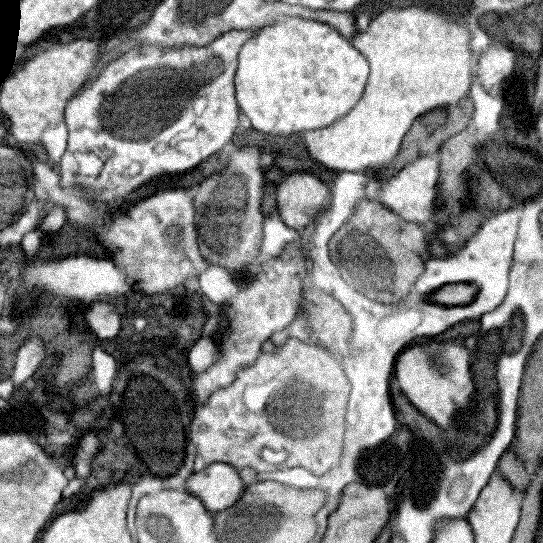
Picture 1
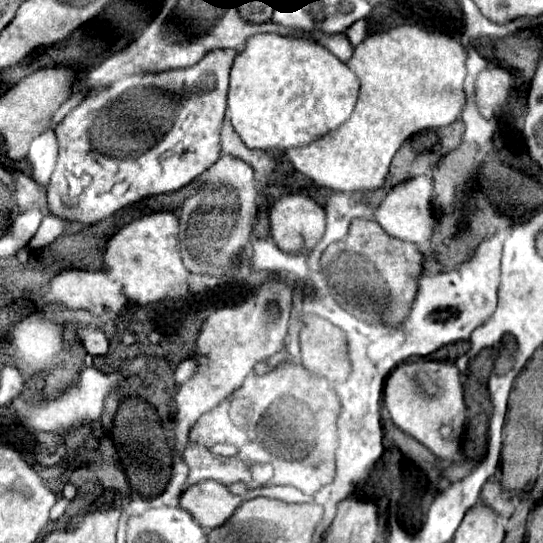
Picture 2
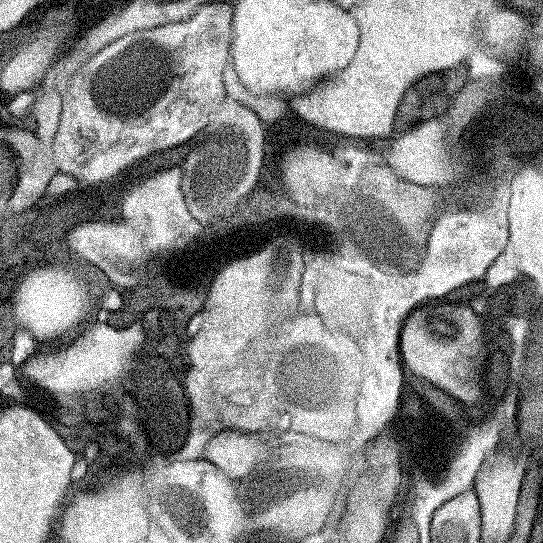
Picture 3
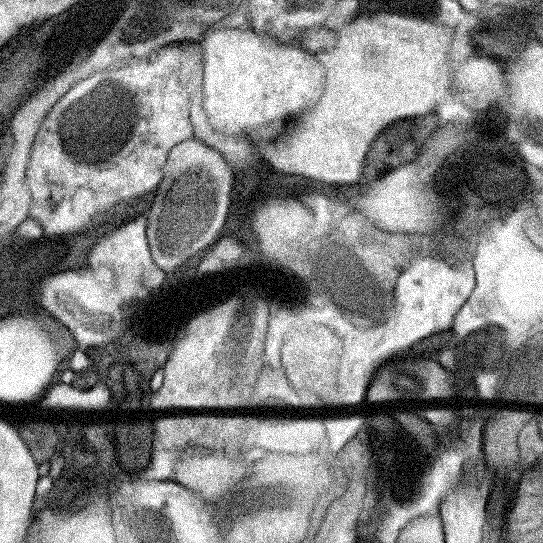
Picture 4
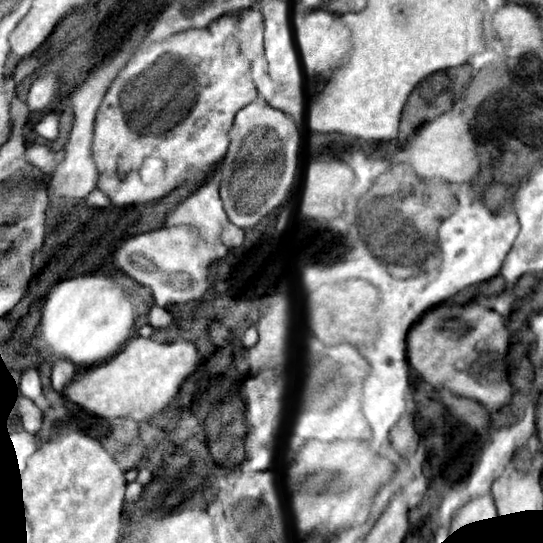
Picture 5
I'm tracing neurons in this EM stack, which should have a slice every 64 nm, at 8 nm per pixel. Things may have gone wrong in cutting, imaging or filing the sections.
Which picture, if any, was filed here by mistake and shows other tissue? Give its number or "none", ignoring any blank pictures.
none

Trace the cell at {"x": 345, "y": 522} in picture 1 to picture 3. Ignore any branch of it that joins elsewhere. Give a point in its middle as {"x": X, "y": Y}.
{"x": 363, "y": 525}

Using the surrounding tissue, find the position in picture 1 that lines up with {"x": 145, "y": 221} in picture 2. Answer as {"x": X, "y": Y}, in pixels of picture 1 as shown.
{"x": 158, "y": 204}

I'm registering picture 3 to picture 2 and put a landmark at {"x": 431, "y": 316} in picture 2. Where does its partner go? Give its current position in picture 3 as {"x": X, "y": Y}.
{"x": 442, "y": 257}

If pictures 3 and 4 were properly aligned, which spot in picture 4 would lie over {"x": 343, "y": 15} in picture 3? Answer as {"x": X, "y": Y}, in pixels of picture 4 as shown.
{"x": 310, "y": 58}

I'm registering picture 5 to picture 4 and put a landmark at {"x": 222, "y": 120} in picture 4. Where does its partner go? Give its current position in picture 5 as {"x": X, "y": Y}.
{"x": 284, "y": 83}

